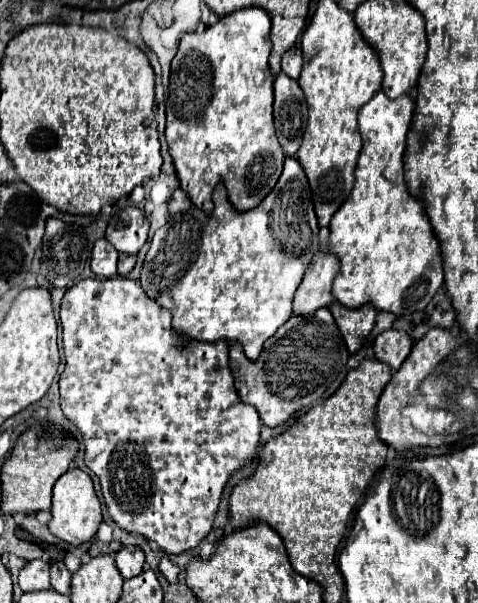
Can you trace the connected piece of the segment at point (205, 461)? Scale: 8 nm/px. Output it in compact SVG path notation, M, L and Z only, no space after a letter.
M126 277L78 281L74 287L66 291L62 299L60 321L64 329L62 337L64 337L64 357L66 357L66 367L60 375L62 411L84 437L84 461L92 469L92 473L100 479L110 517L116 521L118 527L148 537L166 553L182 553L194 549L212 529L212 521L216 517L220 495L228 477L242 465L248 465L260 445L260 419L254 407L238 399L234 377L230 373L228 343L180 343L182 339L178 339L178 335L174 335L172 331L170 311L158 307L158 303L154 303L154 299L150 299L142 291L142 285L138 281Z

